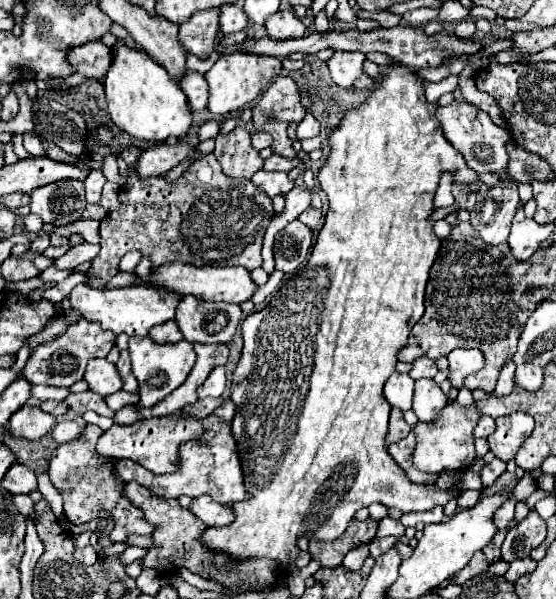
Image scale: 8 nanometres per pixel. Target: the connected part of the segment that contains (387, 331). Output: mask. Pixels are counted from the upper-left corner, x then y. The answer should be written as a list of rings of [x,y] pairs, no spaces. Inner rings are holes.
[[[395,65],[383,73],[383,79],[381,79],[379,87],[373,91],[373,95],[361,107],[347,111],[341,125],[331,133],[331,137],[329,137],[331,155],[317,175],[321,189],[329,197],[329,211],[325,217],[325,225],[317,237],[317,243],[313,247],[313,253],[311,253],[307,265],[301,271],[293,273],[291,279],[271,297],[271,301],[263,309],[249,313],[241,325],[245,345],[243,345],[237,369],[233,373],[233,383],[231,383],[231,399],[237,405],[237,413],[231,423],[231,433],[237,443],[243,479],[245,479],[245,487],[247,487],[247,493],[251,495],[251,499],[231,505],[231,511],[235,515],[235,521],[231,525],[209,527],[207,531],[203,531],[201,543],[207,549],[221,551],[233,559],[267,557],[267,559],[275,559],[283,569],[291,569],[299,555],[297,541],[301,537],[307,537],[309,541],[317,539],[323,543],[333,541],[345,533],[347,523],[353,519],[353,515],[359,509],[369,507],[371,503],[381,503],[385,507],[397,507],[403,513],[419,513],[419,511],[429,511],[435,505],[445,505],[449,499],[459,495],[459,491],[449,493],[447,489],[433,489],[433,487],[425,487],[425,485],[417,485],[417,483],[413,485],[405,477],[405,473],[395,465],[395,461],[391,459],[391,455],[387,453],[387,447],[385,447],[385,433],[387,433],[391,405],[383,397],[383,383],[395,371],[397,351],[403,345],[407,345],[413,325],[421,319],[421,315],[425,311],[425,307],[423,307],[425,285],[429,279],[429,269],[431,269],[431,265],[439,253],[439,245],[441,245],[441,241],[433,233],[433,223],[429,221],[429,215],[433,211],[433,195],[439,185],[439,173],[449,171],[449,173],[453,173],[455,181],[471,183],[469,187],[473,193],[485,193],[489,189],[487,183],[477,179],[475,171],[471,171],[467,165],[463,165],[463,157],[459,155],[459,151],[443,137],[441,125],[435,119],[435,111],[437,111],[437,105],[427,103],[427,99],[425,99],[425,89],[421,85],[421,79],[407,67]],[[299,395],[305,395],[303,409],[299,409]]]

